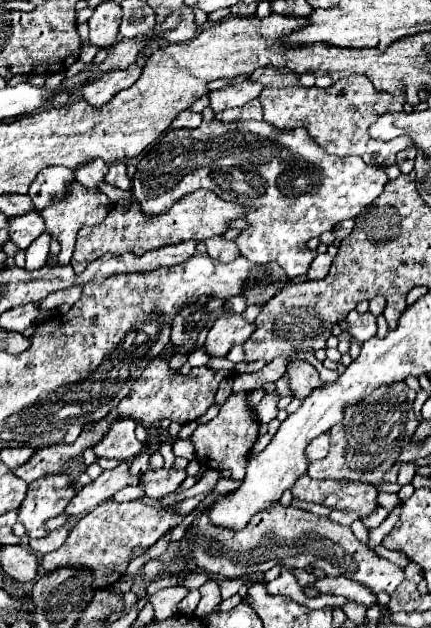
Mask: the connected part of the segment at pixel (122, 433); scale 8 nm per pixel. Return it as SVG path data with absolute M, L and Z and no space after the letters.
M119 419L109 433L93 447L99 459L133 459L137 457L145 445L135 437L135 421L133 419Z

